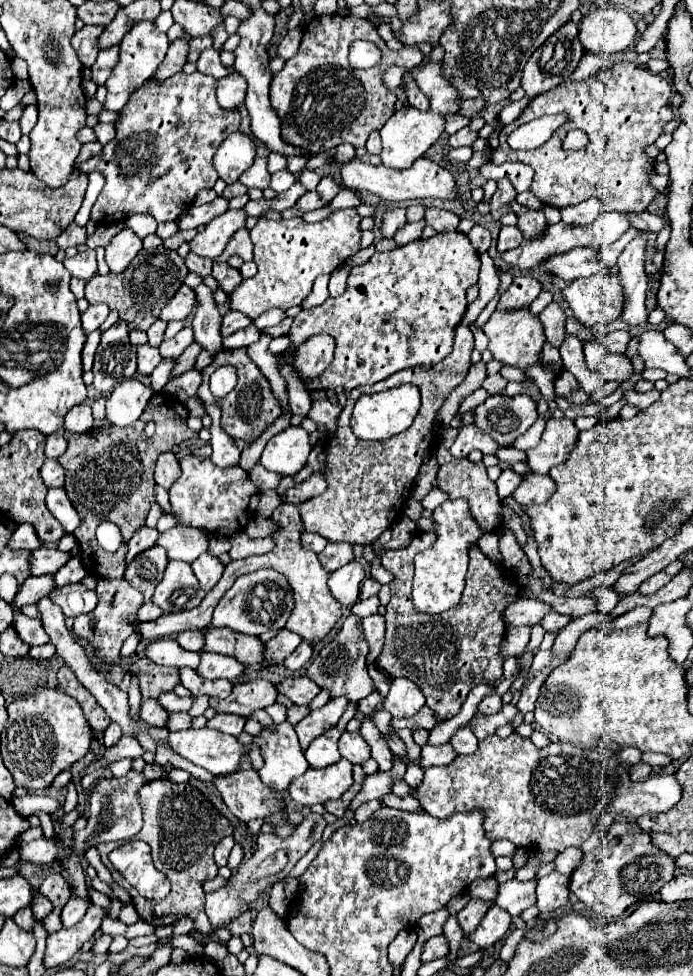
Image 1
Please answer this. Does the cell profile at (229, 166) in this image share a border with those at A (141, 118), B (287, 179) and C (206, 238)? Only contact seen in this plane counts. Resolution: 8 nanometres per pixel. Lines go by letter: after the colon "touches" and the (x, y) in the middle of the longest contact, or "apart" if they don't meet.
A: touches (216, 151)
B: apart
C: apart

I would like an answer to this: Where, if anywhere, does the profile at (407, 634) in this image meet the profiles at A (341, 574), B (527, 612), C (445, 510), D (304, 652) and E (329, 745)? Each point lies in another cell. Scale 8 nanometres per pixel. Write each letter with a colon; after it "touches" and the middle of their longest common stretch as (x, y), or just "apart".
A: apart
B: touches (506, 608)
C: touches (413, 576)
D: apart
E: apart

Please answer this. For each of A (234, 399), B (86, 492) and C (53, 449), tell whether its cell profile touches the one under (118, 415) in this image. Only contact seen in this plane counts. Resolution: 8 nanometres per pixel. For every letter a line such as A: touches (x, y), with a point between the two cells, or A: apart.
A: apart
B: touches (138, 419)
C: apart

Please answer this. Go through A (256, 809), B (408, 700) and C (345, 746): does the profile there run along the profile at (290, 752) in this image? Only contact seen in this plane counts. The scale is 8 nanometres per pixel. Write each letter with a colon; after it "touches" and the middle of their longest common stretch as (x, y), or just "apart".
A: touches (266, 785)
B: apart
C: apart

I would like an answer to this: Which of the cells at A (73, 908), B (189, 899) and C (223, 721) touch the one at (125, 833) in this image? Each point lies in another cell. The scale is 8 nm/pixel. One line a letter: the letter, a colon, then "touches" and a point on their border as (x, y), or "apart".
A: touches (81, 896)
B: touches (140, 807)
C: apart

